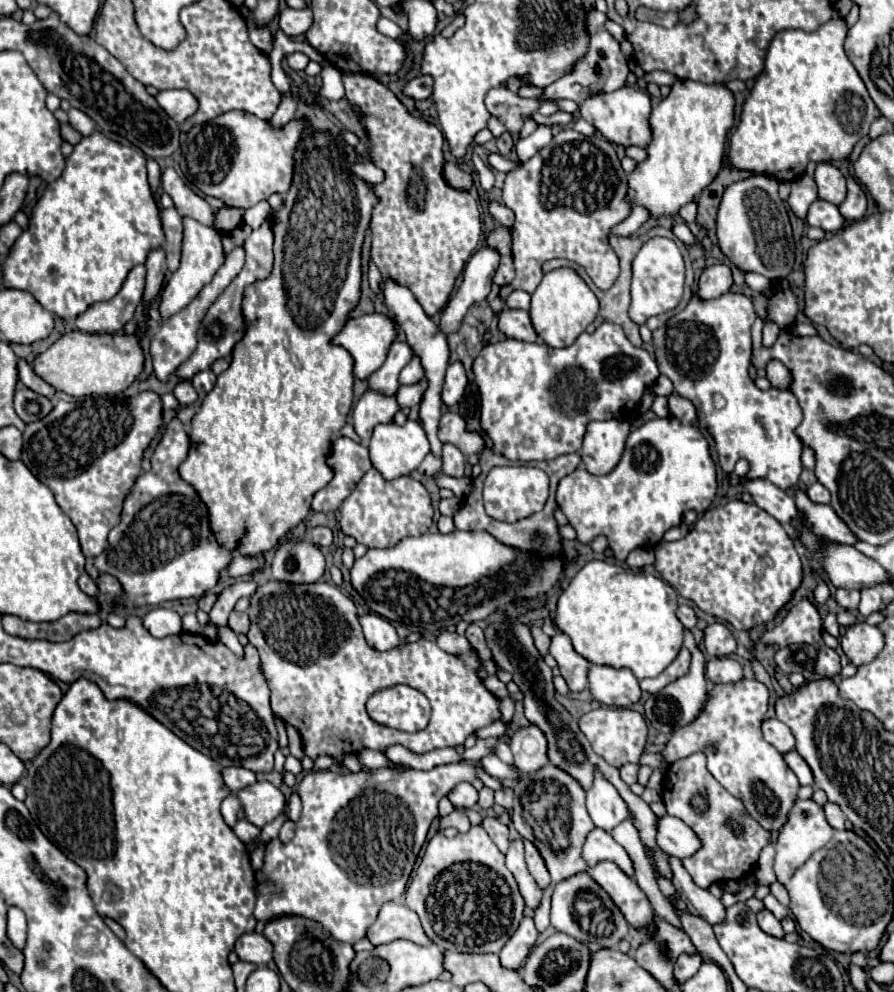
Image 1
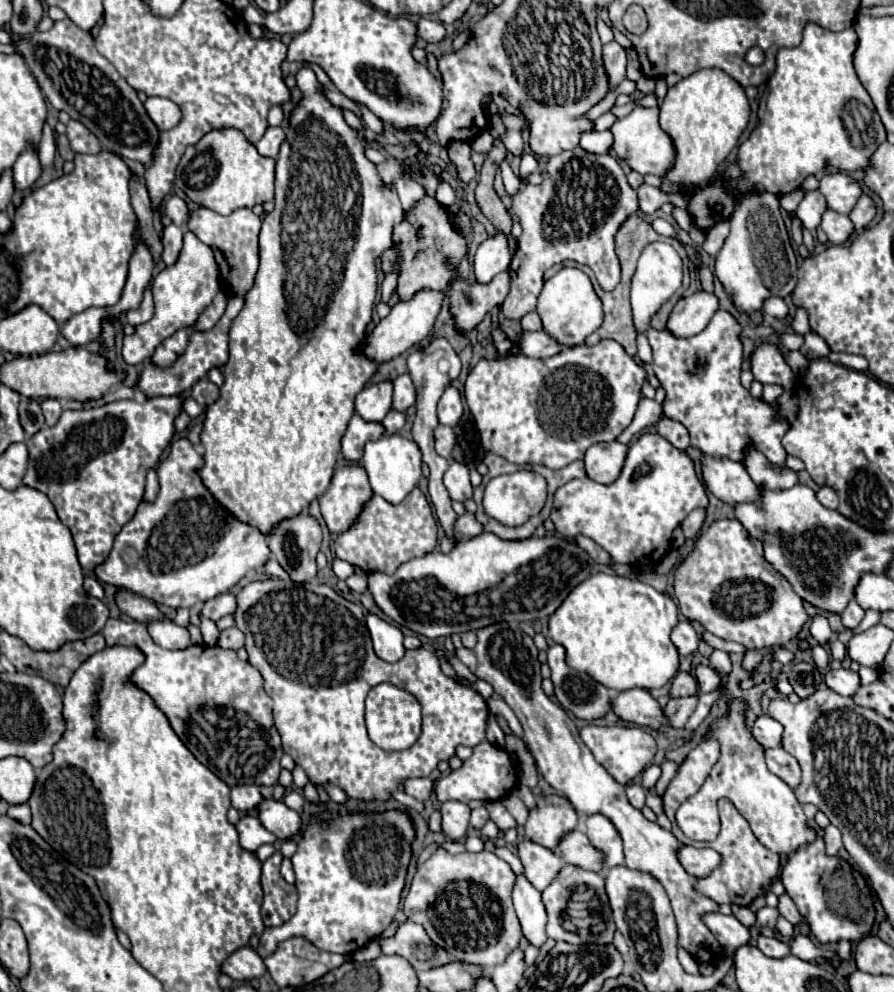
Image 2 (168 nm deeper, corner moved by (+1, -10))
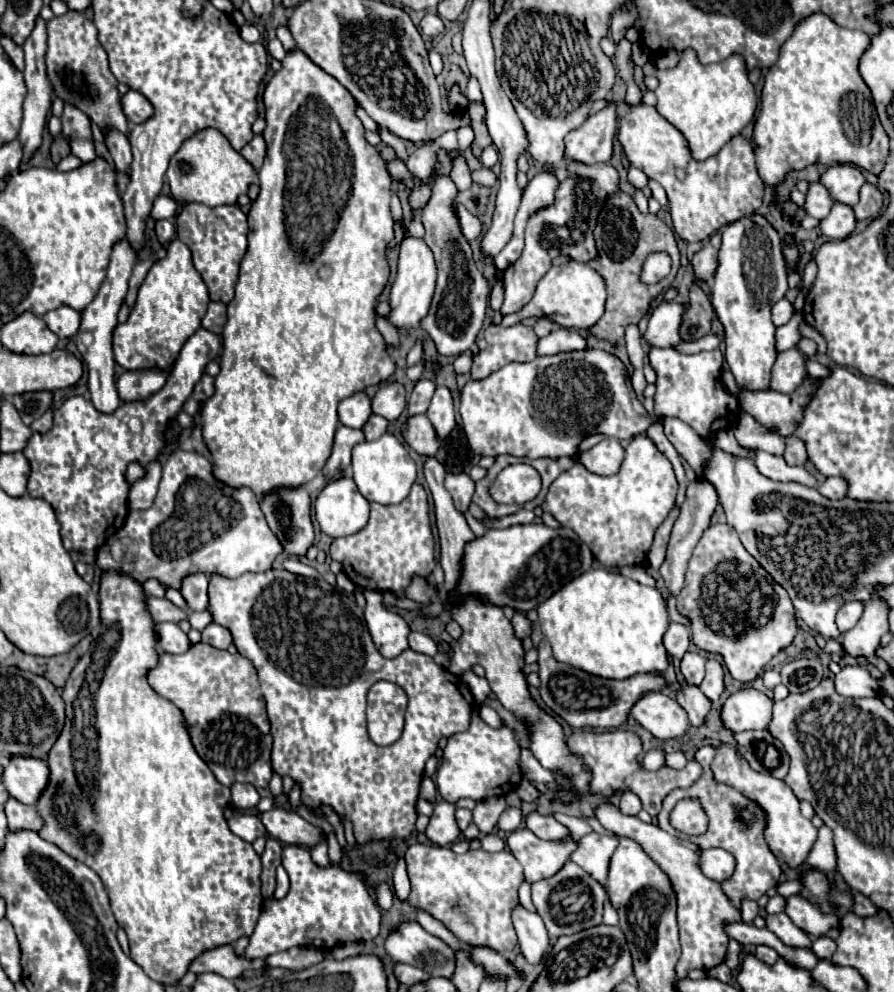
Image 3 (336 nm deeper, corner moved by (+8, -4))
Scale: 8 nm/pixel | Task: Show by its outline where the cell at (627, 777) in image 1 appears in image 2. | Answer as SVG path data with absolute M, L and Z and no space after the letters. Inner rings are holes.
M627 785L627 799L635 809L645 807L645 789L641 785Z

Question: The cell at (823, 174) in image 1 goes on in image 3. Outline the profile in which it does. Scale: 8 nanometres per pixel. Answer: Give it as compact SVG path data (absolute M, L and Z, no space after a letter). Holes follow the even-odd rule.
M832 165L820 175L820 183L836 203L852 207L858 203L858 191L864 185L864 177L854 165Z

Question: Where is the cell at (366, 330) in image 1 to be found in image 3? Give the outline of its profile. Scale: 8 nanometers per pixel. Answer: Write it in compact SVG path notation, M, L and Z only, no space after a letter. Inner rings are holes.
M406 237L400 243L400 259L398 259L398 275L396 281L392 283L392 291L390 291L390 315L388 321L396 327L396 329L416 329L420 325L420 321L428 315L430 303L432 303L432 295L434 295L434 283L436 283L436 265L434 265L434 257L428 249L428 245L422 239L414 239L414 237Z

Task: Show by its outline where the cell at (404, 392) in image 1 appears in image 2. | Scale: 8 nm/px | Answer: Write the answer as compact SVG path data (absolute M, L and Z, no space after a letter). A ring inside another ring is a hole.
M389 411L387 415L385 415L385 419L381 421L381 425L383 425L383 429L385 429L385 437L389 437L389 435L395 435L403 425L405 425L405 413L399 413L399 411Z

